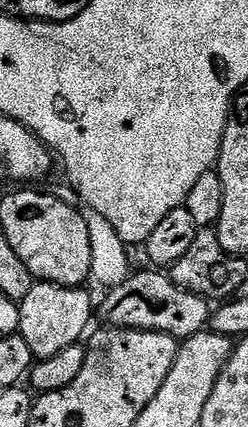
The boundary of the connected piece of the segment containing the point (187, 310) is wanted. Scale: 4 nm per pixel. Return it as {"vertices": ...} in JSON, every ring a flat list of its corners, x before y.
{"vertices":[[147,269,148,271,137,270,129,275,122,285,111,288,104,300,99,300,98,315,105,319,108,327,129,327,131,331,157,331,163,335,170,335,177,341,189,339,205,330,210,323,210,303,200,295,189,291,183,291,163,270]]}

